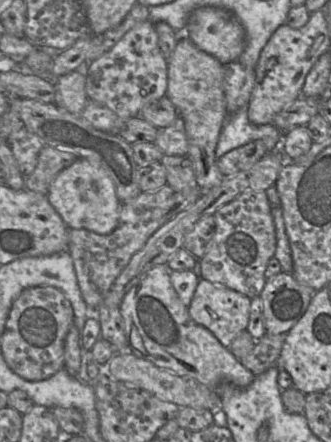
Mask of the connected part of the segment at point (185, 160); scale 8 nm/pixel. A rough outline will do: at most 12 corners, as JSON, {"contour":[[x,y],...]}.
{"contour":[[163,155],[169,186],[196,201],[201,195],[187,156]]}

